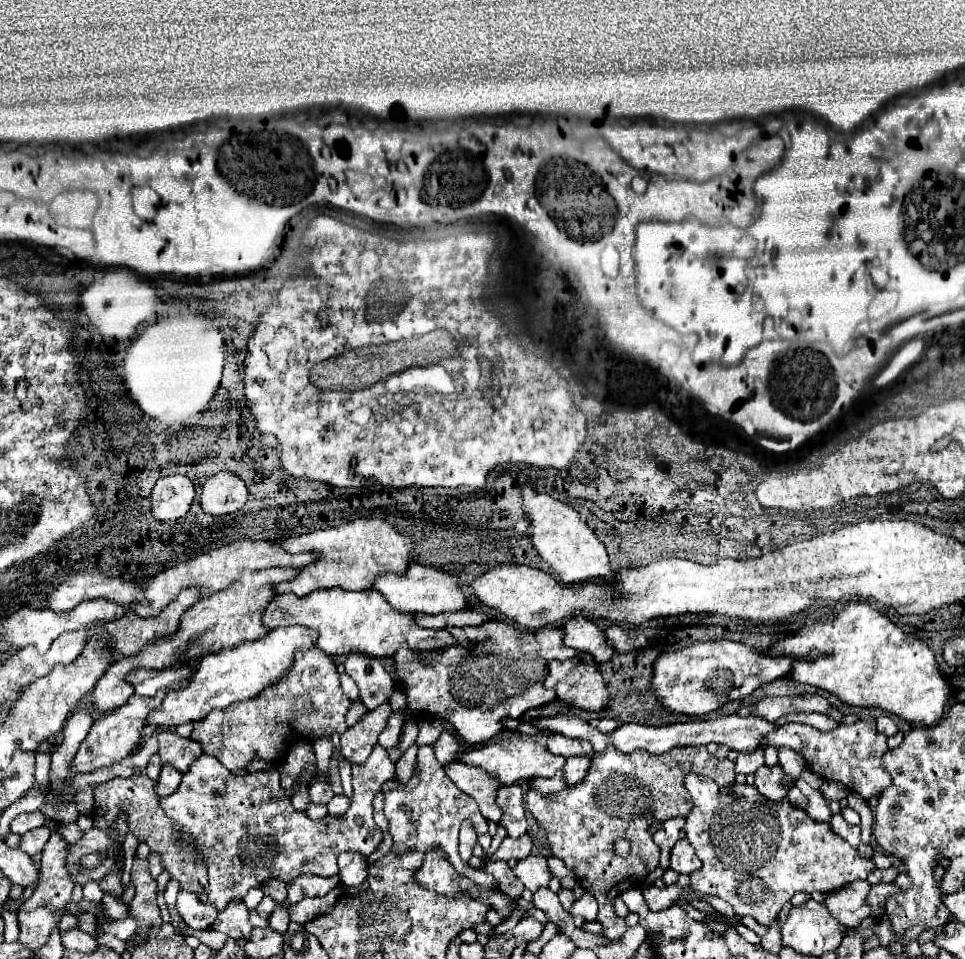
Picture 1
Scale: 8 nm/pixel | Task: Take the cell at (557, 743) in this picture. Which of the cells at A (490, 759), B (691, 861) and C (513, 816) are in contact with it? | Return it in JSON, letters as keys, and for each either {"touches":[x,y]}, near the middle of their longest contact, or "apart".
{"A":{"touches":[554,753]},"B":"apart","C":"apart"}

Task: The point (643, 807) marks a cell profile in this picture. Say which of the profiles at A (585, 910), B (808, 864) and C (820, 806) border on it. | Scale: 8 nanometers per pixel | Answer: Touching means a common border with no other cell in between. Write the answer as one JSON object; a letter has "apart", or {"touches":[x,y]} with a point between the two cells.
{"A":{"touches":[595,900]},"B":{"touches":[688,791]},"C":"apart"}

